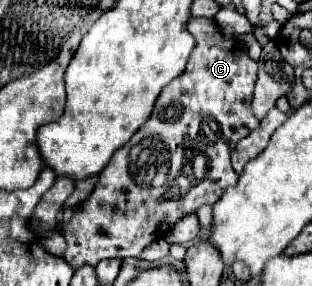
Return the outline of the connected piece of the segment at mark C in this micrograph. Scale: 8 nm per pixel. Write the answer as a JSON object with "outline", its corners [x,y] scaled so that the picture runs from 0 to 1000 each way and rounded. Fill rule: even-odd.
{"outline":[[[612,63],[599,105],[625,126],[631,154],[606,196],[593,252],[522,308],[484,413],[394,517],[362,538],[349,573],[324,594],[292,685],[247,713],[234,762],[202,783],[202,825],[215,839],[215,881],[202,902],[234,937],[260,937],[272,923],[311,930],[311,916],[343,902],[394,909],[446,895],[465,860],[522,832],[574,762],[631,741],[651,713],[689,713],[708,692],[708,671],[766,629],[766,608],[747,601],[740,580],[740,531],[760,490],[785,483],[830,434],[804,392],[824,217],[804,210],[779,168],[760,168],[760,154],[728,154],[683,70]]]}

